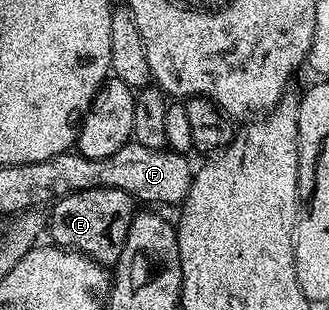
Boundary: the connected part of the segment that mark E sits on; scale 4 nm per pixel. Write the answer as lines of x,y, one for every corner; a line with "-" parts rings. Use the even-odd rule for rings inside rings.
98,187
78,191
64,199
56,199
50,211
49,235
51,231
50,242
54,246
65,251
76,251
95,263
113,265
121,257
129,225
137,214
137,203
129,193
121,189

